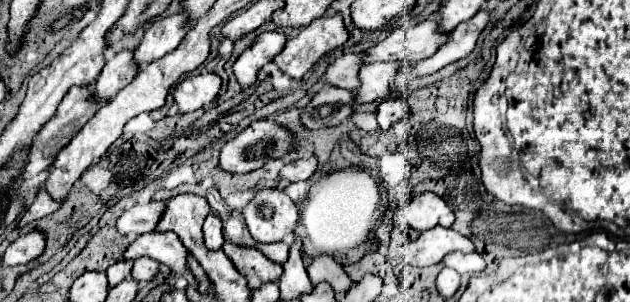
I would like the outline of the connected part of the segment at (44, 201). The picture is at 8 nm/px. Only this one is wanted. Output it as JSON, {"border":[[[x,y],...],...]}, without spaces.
{"border":[[[40,188],[40,190],[38,190],[38,196],[36,196],[36,200],[34,200],[34,204],[28,206],[26,212],[20,216],[18,226],[22,228],[22,226],[26,226],[26,224],[30,224],[30,222],[36,222],[36,220],[40,220],[40,218],[46,218],[46,216],[50,216],[52,212],[56,212],[58,208],[60,208],[60,204],[54,202],[54,200],[46,194],[46,190]]]}

